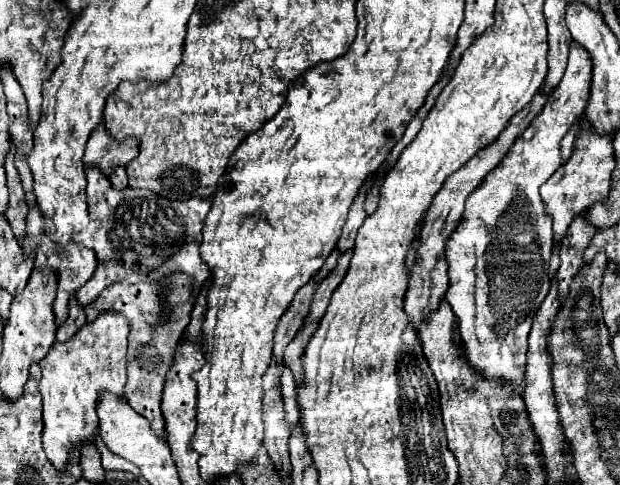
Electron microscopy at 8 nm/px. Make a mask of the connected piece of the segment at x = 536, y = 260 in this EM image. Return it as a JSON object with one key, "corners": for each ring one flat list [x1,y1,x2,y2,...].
{"corners":[[575,41,571,43,571,51,569,51,569,63,567,63,567,71,561,79,561,83,553,89,547,105,543,107,543,111,531,121,531,125,517,137,515,145,509,149,509,153,505,155,505,159,483,179,483,183,467,197,467,205,465,205,465,215,459,223,459,227,455,229,455,233,449,237,447,241,447,263,449,263,449,289,447,289,447,295,445,299,449,301,453,313,457,315,459,319,459,325,461,325,461,339,465,343,465,355,469,359,469,363,479,369,485,377,497,381,497,379,503,379,505,383,513,385,513,389,517,391,523,391,525,389,525,353,527,353,527,337,529,337,529,331,531,331,531,323,535,319,535,313,539,311,539,305,543,303,547,291,549,291,549,257,551,257,551,247,553,247,553,231,551,231,551,217,545,215,545,205,541,201,541,195,539,195,539,187,551,177,551,173,555,173,555,169,559,169,561,165,561,153,559,153,559,143,561,139,565,137,565,133,569,131,569,127,573,125,573,121,585,111,587,107,587,99,589,99,589,87,591,87,591,57,587,57,587,51,581,47,581,45,575,45]]}

